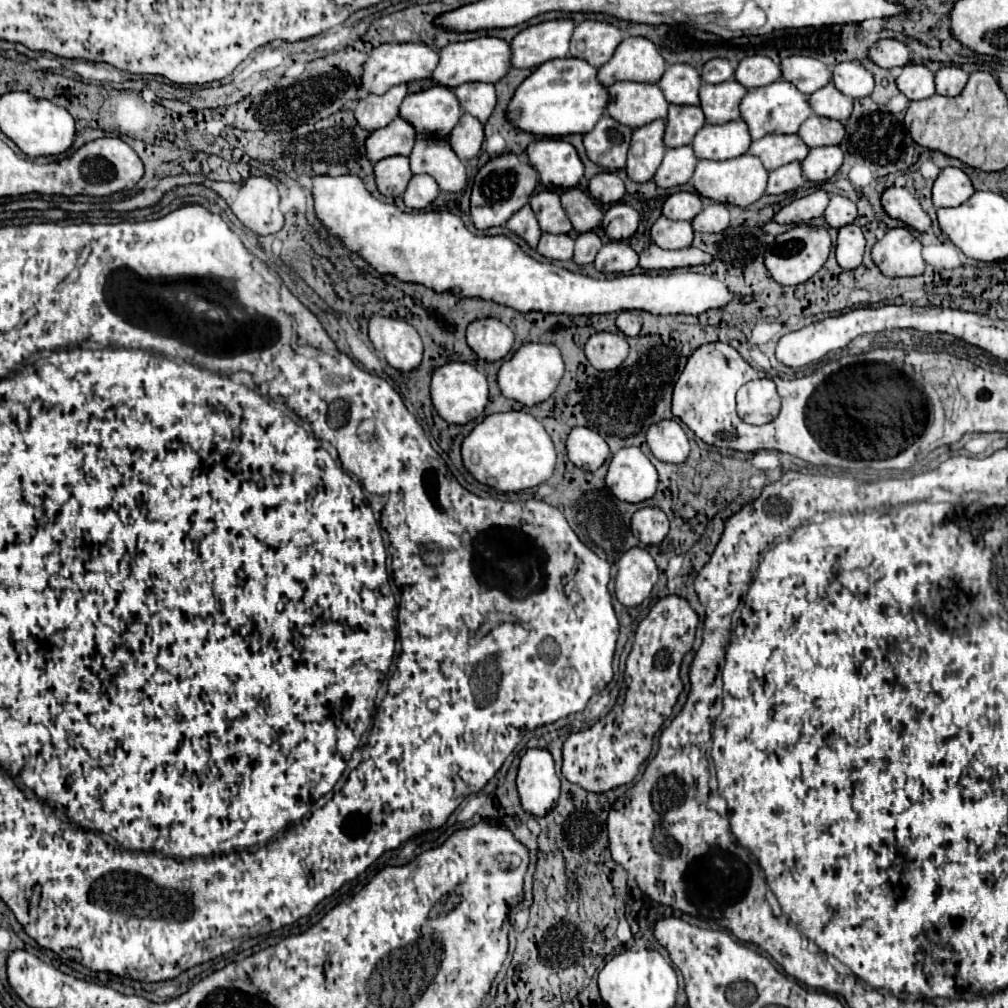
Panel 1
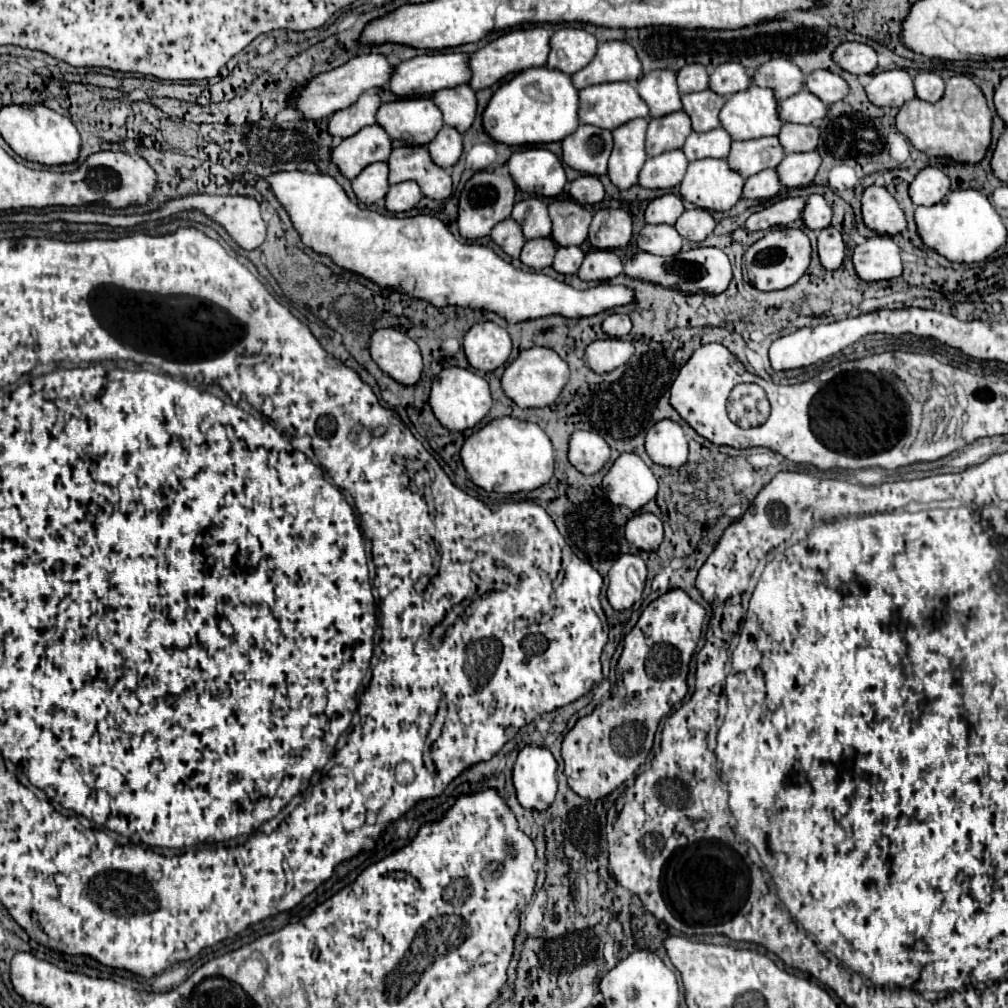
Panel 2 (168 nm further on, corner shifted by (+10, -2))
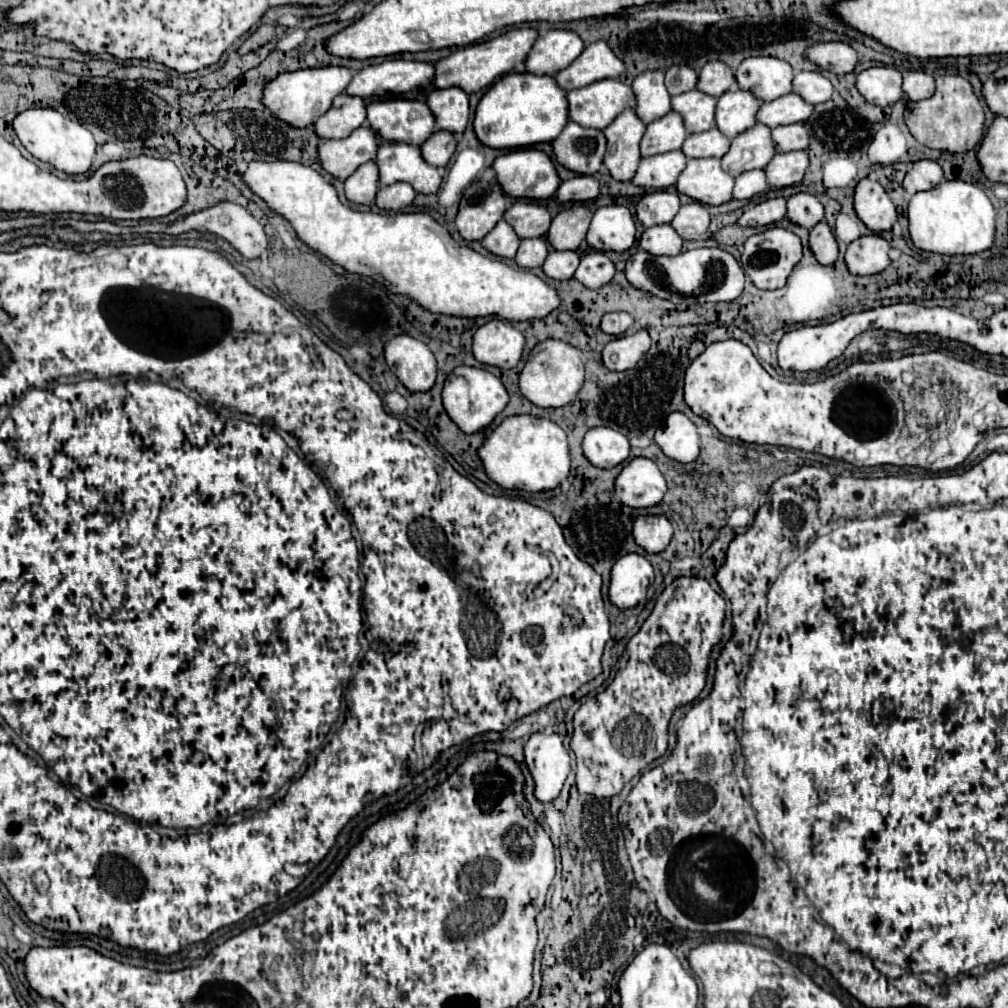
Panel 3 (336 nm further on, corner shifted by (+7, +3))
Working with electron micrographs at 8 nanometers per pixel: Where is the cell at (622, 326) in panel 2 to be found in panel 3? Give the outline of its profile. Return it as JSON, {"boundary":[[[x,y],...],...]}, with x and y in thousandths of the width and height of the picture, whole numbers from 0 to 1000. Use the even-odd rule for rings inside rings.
{"boundary":[[[604,310],[598,313],[596,317],[596,327],[600,331],[606,331],[606,333],[616,333],[620,331],[628,321],[628,315],[620,310]]]}

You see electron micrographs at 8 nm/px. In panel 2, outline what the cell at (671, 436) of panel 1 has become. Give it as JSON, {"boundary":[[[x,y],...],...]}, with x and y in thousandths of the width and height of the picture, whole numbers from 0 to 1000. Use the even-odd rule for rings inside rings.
{"boundary":[[[657,416],[641,430],[641,449],[659,463],[677,463],[683,455],[683,438],[671,418]]]}

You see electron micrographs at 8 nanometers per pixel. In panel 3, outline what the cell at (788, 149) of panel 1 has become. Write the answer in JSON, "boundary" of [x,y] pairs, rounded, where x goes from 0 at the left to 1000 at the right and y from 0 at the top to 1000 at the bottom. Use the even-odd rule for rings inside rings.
{"boundary":[[[751,123],[747,129],[739,129],[725,139],[725,147],[715,157],[715,165],[719,171],[733,175],[741,169],[759,167],[769,153],[771,145],[765,137],[765,127]]]}

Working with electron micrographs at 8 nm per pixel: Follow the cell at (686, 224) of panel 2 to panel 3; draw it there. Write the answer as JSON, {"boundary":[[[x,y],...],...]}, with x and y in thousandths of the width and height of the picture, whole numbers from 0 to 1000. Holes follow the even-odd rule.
{"boundary":[[[686,200],[676,204],[666,224],[672,228],[672,232],[676,232],[678,238],[695,238],[701,234],[703,220],[705,220],[705,214],[699,208],[699,204],[693,200]]]}

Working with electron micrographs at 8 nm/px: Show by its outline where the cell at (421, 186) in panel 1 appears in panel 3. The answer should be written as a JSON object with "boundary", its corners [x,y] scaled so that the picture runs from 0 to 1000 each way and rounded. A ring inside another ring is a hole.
{"boundary":[[[392,181],[388,185],[378,185],[372,202],[380,208],[398,208],[412,198],[414,190],[404,181]]]}

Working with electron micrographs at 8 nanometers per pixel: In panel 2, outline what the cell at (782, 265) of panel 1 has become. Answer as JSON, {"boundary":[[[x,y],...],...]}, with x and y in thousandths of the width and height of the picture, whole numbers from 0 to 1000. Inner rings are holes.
{"boundary":[[[768,227],[740,247],[736,255],[738,279],[754,289],[780,287],[798,273],[804,261],[804,251],[806,251],[804,239],[794,227]]]}

